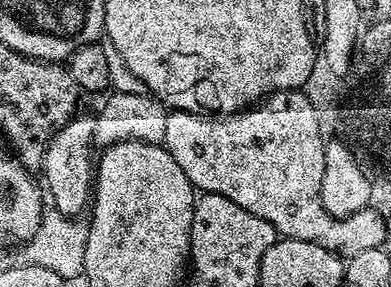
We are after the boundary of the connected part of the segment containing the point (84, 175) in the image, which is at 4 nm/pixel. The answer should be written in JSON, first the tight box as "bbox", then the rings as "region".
{"bbox":[40,114,95,217],"region":[[[78,114],[72,120],[66,122],[64,128],[53,137],[52,142],[47,146],[45,157],[40,166],[40,171],[45,172],[45,180],[43,176],[43,188],[47,193],[48,199],[51,201],[52,207],[57,209],[59,214],[70,217],[80,217],[81,211],[88,209],[91,204],[91,195],[95,190],[95,160],[89,157],[95,152],[93,145],[93,135],[95,134],[95,120],[92,115],[84,116]]]}

